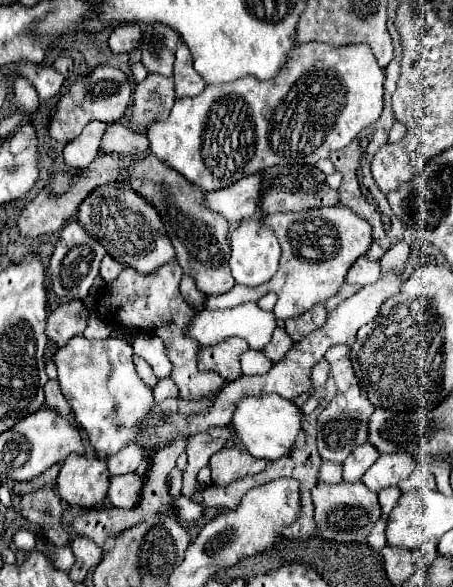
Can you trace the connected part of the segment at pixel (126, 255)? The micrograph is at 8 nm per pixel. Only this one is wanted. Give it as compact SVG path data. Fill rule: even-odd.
M119 182L93 190L89 198L79 206L77 216L83 228L107 248L109 256L143 274L153 272L175 258L175 250L163 230L163 222L157 210L145 202L145 198L139 198L139 194L133 190L121 190Z

